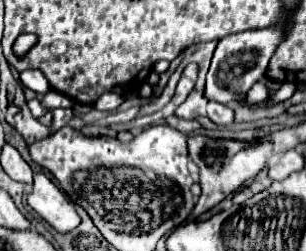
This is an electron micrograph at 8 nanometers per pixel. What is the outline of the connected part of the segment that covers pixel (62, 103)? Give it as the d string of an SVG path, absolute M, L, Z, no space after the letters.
M51 89L51 91L43 97L43 105L49 107L49 109L69 108L73 106L73 101L71 101L71 97L61 95L61 93L57 93L57 91Z

